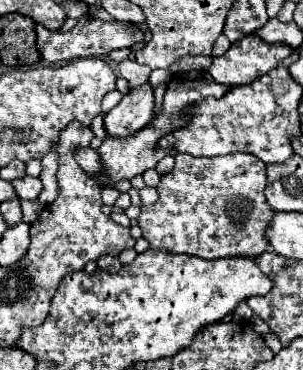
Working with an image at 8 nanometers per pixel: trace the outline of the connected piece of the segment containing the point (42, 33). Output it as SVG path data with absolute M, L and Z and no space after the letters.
M81 16L69 32L51 32L45 26L37 24L37 50L45 64L69 62L75 58L103 58L119 48L133 48L143 40L143 30L129 22L101 22L93 16Z

